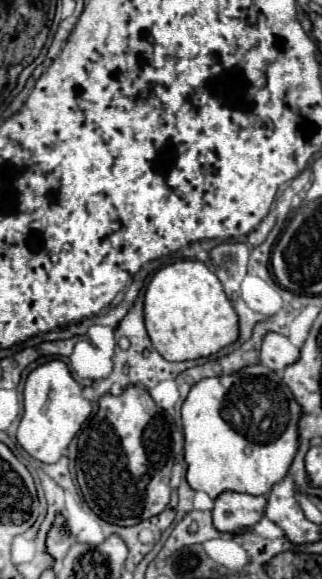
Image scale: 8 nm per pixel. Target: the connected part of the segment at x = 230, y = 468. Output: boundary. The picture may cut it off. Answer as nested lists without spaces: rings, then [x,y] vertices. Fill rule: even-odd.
[[[248,365],[236,373],[208,377],[198,381],[182,403],[184,451],[188,463],[188,483],[194,491],[204,491],[216,499],[222,491],[238,491],[250,495],[266,495],[270,487],[282,481],[298,451],[298,419],[302,407],[294,399],[278,371],[264,365]]]

